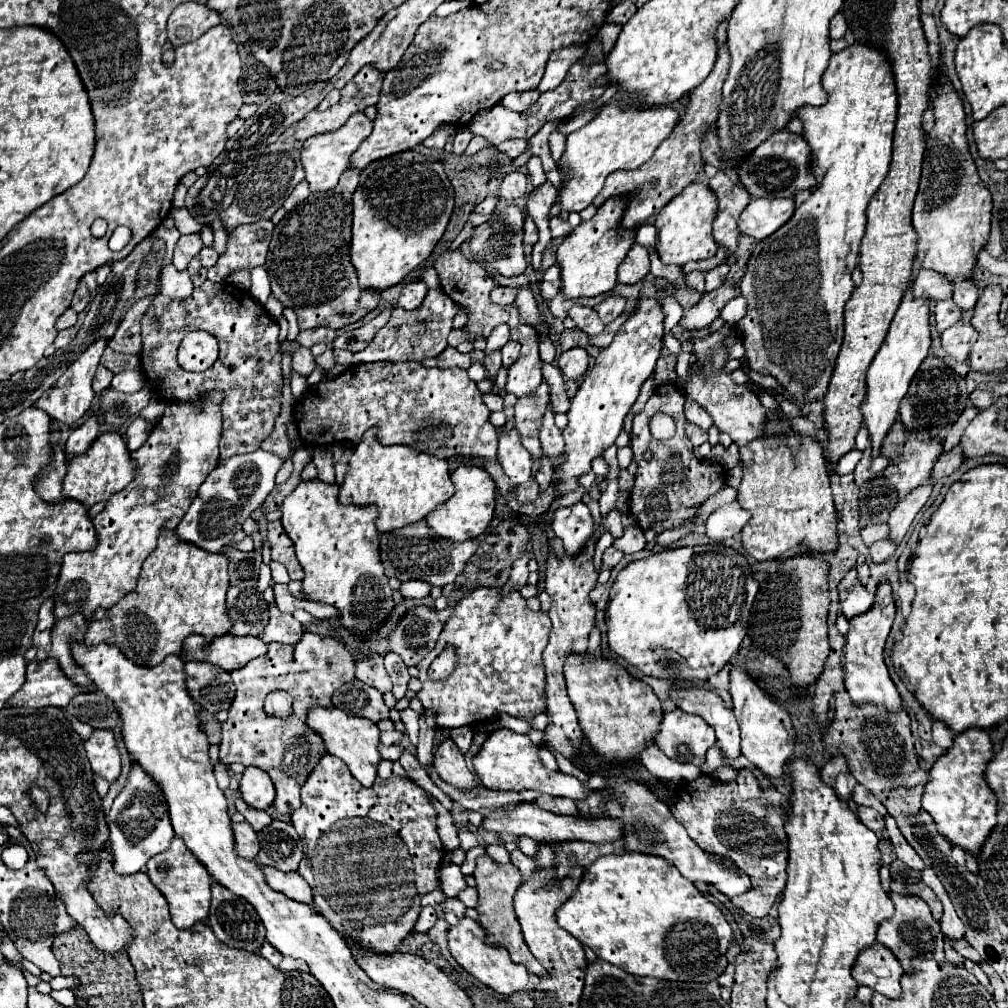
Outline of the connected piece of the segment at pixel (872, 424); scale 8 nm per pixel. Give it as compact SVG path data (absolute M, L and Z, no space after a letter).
M907 289L907 295L903 297L903 301L891 321L889 333L867 371L867 393L861 403L861 413L863 413L863 425L869 431L873 457L877 457L881 453L883 439L887 437L889 429L893 427L893 423L899 417L899 403L907 395L909 383L911 383L913 375L917 373L919 365L929 355L929 347L931 347L929 301L913 297L911 289Z

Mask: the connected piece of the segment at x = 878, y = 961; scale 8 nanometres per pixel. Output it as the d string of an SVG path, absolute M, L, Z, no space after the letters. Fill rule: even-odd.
M881 943L861 951L851 969L851 975L859 985L871 987L889 999L901 997L901 965L897 959L893 959L893 955L889 955L889 951L885 951L885 947L881 947Z

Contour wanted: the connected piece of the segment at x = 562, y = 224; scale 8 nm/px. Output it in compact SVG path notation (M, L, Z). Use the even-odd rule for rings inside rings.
M553 217L553 219L549 221L549 225L551 225L551 235L553 235L553 239L567 237L567 235L571 233L571 227L569 227L569 223L567 223L567 221L561 221L559 217Z

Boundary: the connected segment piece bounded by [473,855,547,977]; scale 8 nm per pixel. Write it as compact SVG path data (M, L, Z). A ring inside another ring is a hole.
M483 855L477 859L477 867L473 873L475 881L477 881L477 891L479 891L479 903L477 903L477 911L479 911L479 923L487 929L489 941L495 945L501 945L503 949L509 951L511 959L515 963L525 965L533 975L537 977L547 977L547 969L541 967L541 963L531 955L529 947L525 945L525 939L521 935L515 911L513 911L513 895L521 885L521 873L517 871L515 865L499 865L495 863L491 857Z

